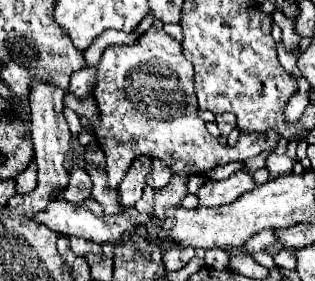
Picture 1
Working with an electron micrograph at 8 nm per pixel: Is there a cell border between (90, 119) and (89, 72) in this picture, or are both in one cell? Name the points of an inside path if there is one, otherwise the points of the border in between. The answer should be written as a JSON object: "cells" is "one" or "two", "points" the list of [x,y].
{"cells":"two","points":[[69,92],[73,93],[76,97],[81,98],[93,96]]}

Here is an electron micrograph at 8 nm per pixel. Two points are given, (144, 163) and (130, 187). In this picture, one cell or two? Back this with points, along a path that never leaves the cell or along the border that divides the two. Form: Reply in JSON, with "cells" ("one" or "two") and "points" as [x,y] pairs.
{"cells":"one","points":[[137,175]]}

